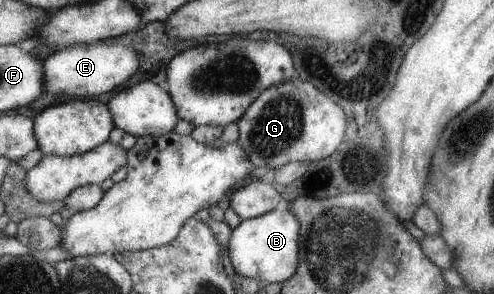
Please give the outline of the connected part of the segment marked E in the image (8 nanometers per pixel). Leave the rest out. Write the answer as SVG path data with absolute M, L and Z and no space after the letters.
M81 43L63 50L57 50L47 58L44 66L44 90L63 94L66 98L93 99L99 94L113 90L123 80L127 80L139 66L137 54L131 48L115 44Z

